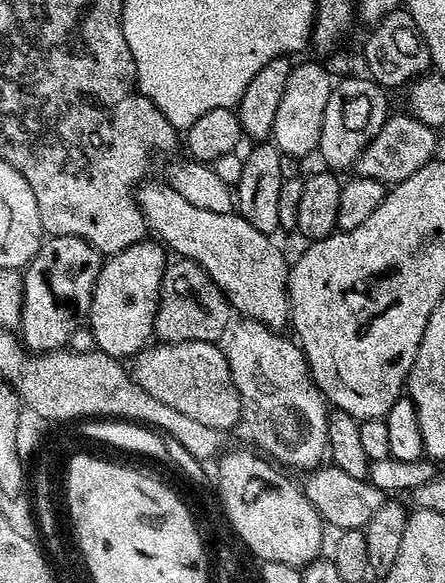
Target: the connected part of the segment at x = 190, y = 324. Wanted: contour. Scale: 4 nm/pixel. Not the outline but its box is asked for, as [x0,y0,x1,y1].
[153,258,235,344]

